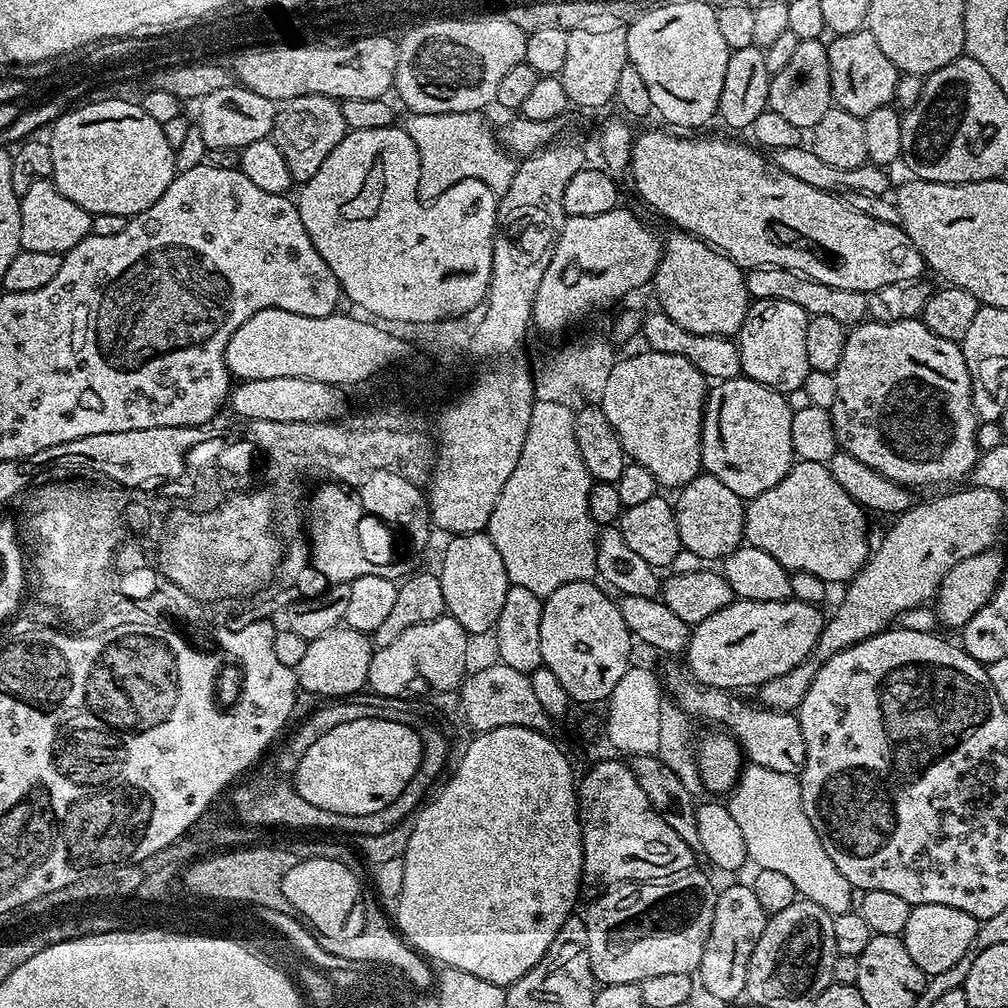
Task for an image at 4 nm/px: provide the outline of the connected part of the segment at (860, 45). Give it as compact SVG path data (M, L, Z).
M865 30L832 36L826 47L832 102L835 107L862 118L866 114L871 114L873 110L889 107L893 103L894 86L898 86L900 72L894 66L894 62L890 62L886 54L882 54L882 46L878 46L872 32Z

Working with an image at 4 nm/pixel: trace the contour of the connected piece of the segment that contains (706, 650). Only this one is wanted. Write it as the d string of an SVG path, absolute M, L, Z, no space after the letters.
M733 599L722 610L710 614L688 634L687 675L705 688L759 689L761 684L782 678L805 663L816 649L826 623L817 605L800 600L750 601Z

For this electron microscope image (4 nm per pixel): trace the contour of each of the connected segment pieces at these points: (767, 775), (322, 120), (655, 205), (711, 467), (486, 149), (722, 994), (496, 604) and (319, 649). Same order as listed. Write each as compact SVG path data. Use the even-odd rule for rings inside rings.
M749 763L741 771L740 778L727 797L726 803L730 814L734 814L734 822L738 822L739 828L742 829L742 838L746 838L749 861L753 865L756 863L757 869L778 870L779 873L786 874L786 878L794 882L797 893L803 899L822 906L822 910L826 910L832 917L853 907L853 886L842 874L842 870L838 870L838 866L830 862L830 854L826 854L826 846L822 846L814 826L810 826L810 818L806 818L806 810L802 806L800 782L797 777L778 774L778 770L766 770L762 766Z
M306 94L283 101L277 107L270 139L276 143L278 150L282 150L293 181L303 182L314 178L318 166L326 162L326 154L342 142L349 130L346 118L342 118L339 100L322 94Z
M644 132L635 137L632 146L632 163L630 165L630 177L636 192L657 212L665 216L679 231L704 241L711 248L728 256L741 268L789 268L791 272L799 272L802 276L808 276L812 280L822 282L826 286L838 286L838 290L858 290L859 292L877 292L879 288L885 288L894 282L910 282L921 279L925 275L926 265L922 254L910 242L910 238L904 233L899 224L887 224L867 217L864 213L854 210L851 205L839 195L823 192L814 186L806 186L806 182L798 182L791 174L786 174L777 164L770 163L769 157L763 151L755 147L747 148L744 144L731 144L728 140L683 140L680 136L671 136L668 132Z
M741 374L732 380L721 380L716 389L707 393L704 402L704 419L700 425L700 463L707 475L718 478L729 490L734 490L740 499L747 502L758 494L778 486L792 469L794 455L791 446L791 420L793 405L788 405L789 397L783 392L762 386Z
M451 112L450 114L405 115L402 127L414 142L420 155L418 194L420 199L431 202L440 197L450 186L463 180L478 178L490 190L502 194L514 182L517 161L502 147L497 133L483 120L480 112Z
M747 883L719 889L710 934L706 938L698 969L699 987L701 984L716 1000L736 1000L744 996L750 954L754 954L758 938L762 938L768 917L769 913L762 910L758 898L754 898L754 890Z
M487 531L452 536L449 541L438 567L447 615L457 620L470 634L491 633L498 622L498 614L502 614L510 587L506 562L502 562L502 554L498 554L498 546L494 546Z
M341 626L309 640L306 654L298 669L298 684L308 692L317 692L330 698L352 698L356 691L368 683L368 671L372 661L374 645L365 633L350 626Z

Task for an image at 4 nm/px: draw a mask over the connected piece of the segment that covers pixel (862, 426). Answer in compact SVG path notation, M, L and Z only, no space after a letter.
M917 318L915 320L903 320L902 322L865 322L855 325L849 331L846 338L846 350L842 350L842 362L838 362L834 373L838 382L838 395L834 397L834 406L830 409L833 422L833 430L836 435L836 443L843 451L854 454L858 462L866 462L878 474L890 478L899 484L907 484L913 490L924 488L927 484L948 484L944 486L956 486L960 479L967 477L976 464L978 447L976 445L976 430L978 421L976 411L972 405L972 379L970 370L966 366L963 347L957 341L950 338L938 338L925 324Z

